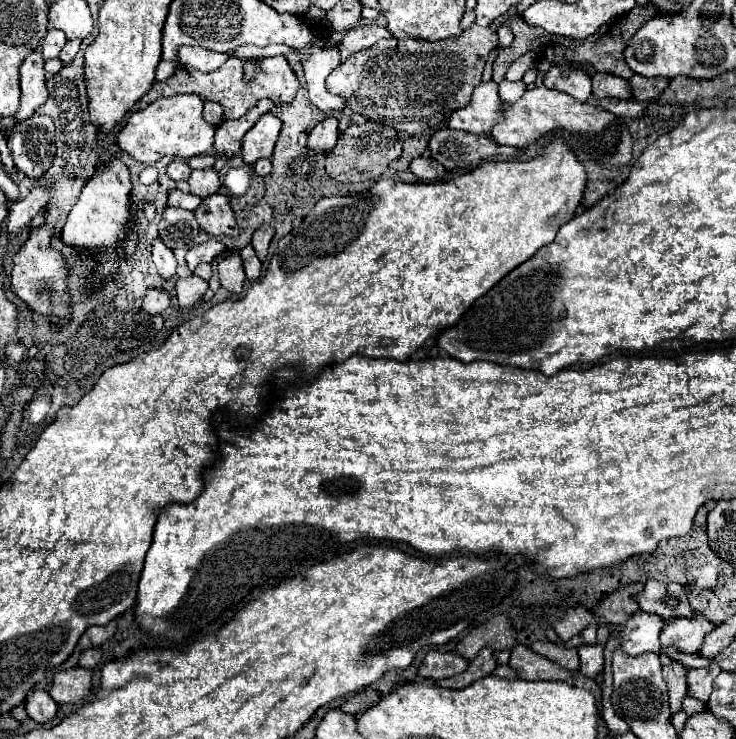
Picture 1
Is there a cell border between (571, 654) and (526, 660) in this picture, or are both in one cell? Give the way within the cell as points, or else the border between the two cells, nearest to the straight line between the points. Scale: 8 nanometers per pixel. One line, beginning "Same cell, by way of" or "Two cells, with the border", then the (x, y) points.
Two cells, with the border (531, 648), (534, 653), (539, 653), (546, 657), (546, 659), (549, 659), (549, 662), (556, 663), (556, 665), (576, 674)

